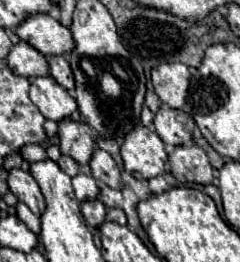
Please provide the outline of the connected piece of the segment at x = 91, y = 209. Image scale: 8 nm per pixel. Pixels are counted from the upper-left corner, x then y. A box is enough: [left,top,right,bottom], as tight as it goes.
[82,199,106,227]

